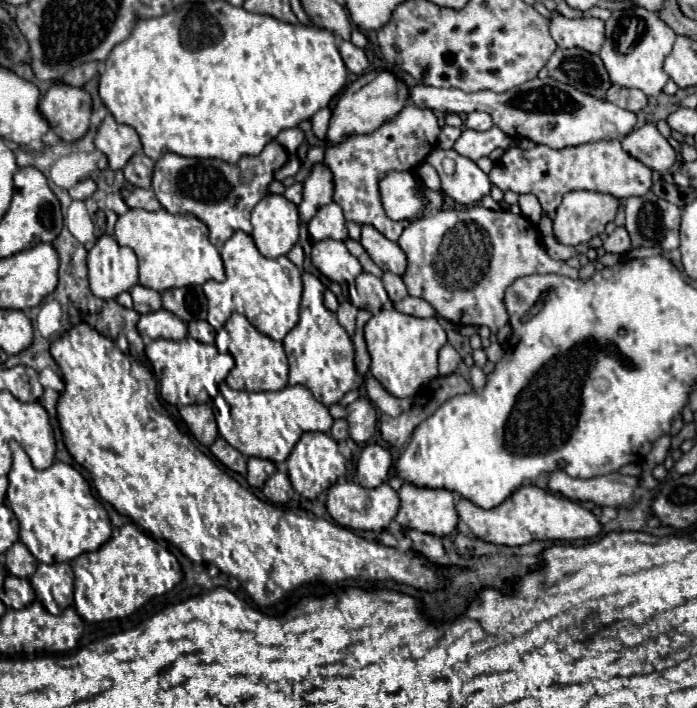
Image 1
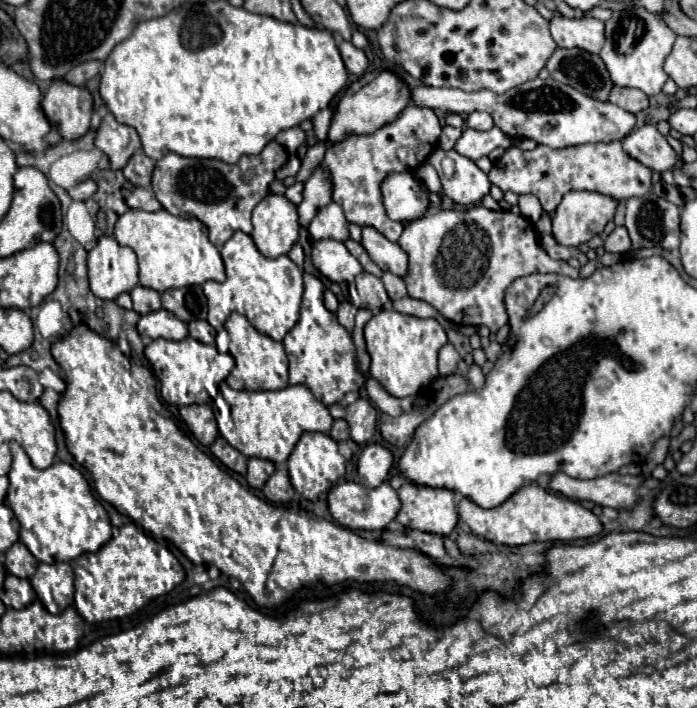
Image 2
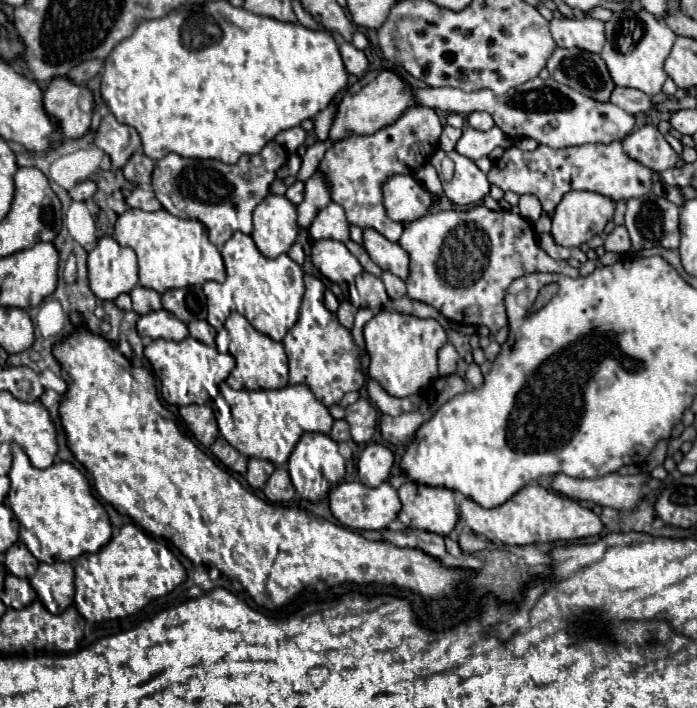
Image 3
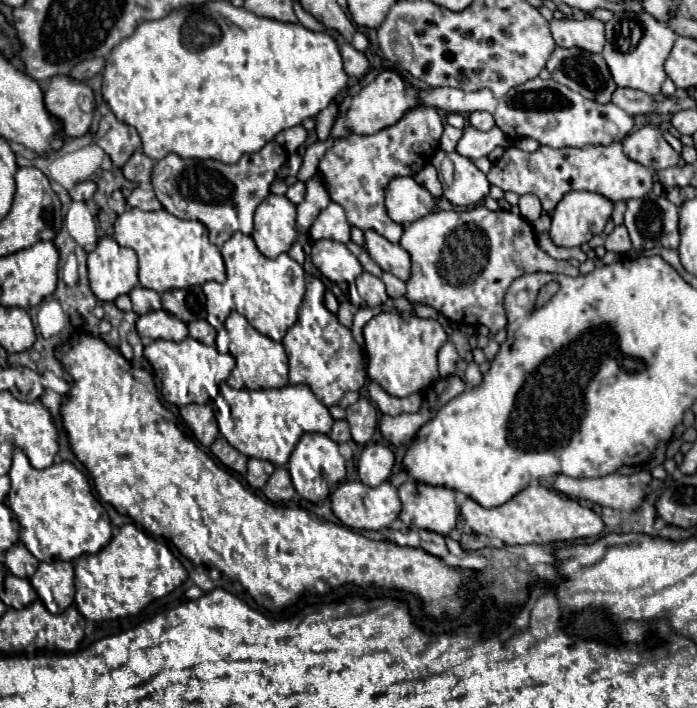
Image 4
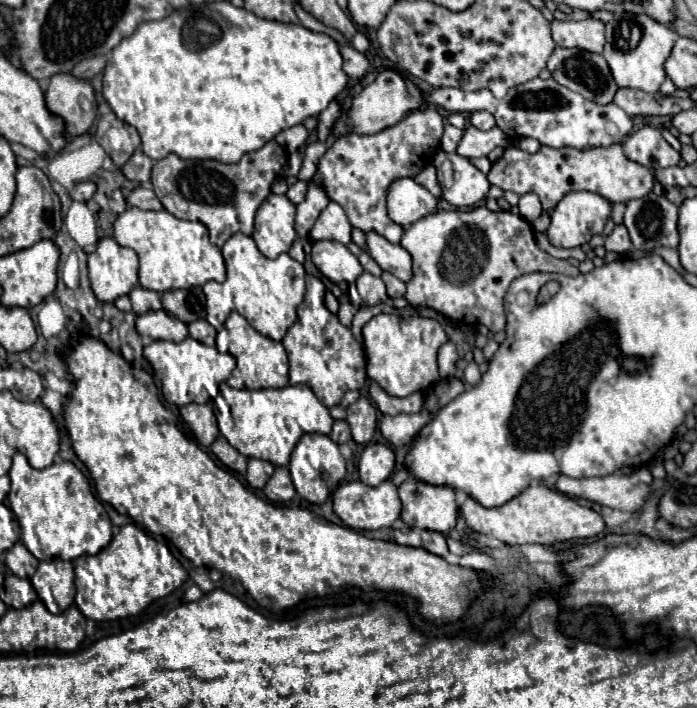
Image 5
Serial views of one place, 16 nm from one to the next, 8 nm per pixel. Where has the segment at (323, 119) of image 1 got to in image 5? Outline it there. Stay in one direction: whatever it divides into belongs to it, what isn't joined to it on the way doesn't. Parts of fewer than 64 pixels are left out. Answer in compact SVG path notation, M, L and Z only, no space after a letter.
M332 100L332 104L324 112L320 112L320 116L318 116L318 120L320 120L320 124L318 124L318 140L320 142L326 142L330 126L340 118L340 112L342 112L342 106L340 106L338 100Z

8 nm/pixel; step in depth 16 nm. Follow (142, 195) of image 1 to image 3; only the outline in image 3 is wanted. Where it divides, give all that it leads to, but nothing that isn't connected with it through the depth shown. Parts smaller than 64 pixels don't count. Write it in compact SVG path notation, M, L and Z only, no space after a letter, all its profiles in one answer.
M140 186L132 190L132 194L126 198L126 204L130 208L140 208L140 210L148 210L148 212L154 212L154 210L162 208L162 204L154 196L154 190L140 188Z

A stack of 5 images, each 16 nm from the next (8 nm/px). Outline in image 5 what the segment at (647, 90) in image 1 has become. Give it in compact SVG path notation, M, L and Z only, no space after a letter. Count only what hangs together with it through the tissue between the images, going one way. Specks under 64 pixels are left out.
M614 14L614 18L606 24L606 46L602 56L606 58L620 88L638 88L648 94L658 94L660 84L666 80L664 62L670 56L676 38L678 34L672 28L646 14Z

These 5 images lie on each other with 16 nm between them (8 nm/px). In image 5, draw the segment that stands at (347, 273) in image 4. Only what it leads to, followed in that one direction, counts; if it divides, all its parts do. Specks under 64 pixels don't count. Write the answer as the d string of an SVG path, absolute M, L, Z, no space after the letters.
M334 240L314 242L312 262L334 284L340 284L340 282L352 284L364 272L356 256L344 244L334 242Z

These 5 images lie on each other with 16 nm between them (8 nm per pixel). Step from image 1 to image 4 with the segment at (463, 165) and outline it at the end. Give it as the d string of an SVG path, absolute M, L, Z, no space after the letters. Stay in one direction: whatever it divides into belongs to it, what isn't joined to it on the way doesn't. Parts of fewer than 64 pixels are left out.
M438 152L436 166L440 166L442 158L450 158L454 164L454 182L450 186L444 184L444 198L454 206L474 206L482 202L490 190L486 176L468 158L456 152Z

